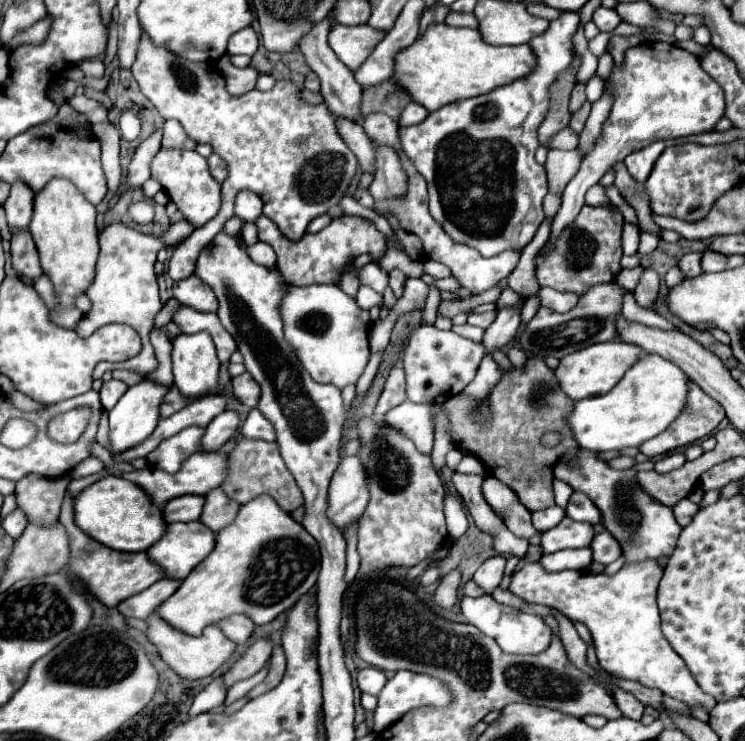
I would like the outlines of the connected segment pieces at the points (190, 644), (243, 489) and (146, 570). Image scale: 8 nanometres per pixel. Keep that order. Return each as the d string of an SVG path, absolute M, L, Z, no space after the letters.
M150 614L146 622L148 622L146 636L158 648L160 658L184 678L204 678L204 676L212 674L216 668L220 668L224 662L230 660L234 646L236 646L232 640L228 640L220 632L220 628L216 624L206 626L200 636L190 636L190 634L184 634L182 630L178 630L178 628L172 628L166 620L162 620L156 614Z
M240 440L236 448L228 454L232 458L232 472L228 472L228 480L222 484L224 492L236 500L238 504L246 504L254 500L256 496L268 494L272 496L286 512L294 512L302 506L302 492L294 482L294 476L288 472L280 448L276 442L264 442L264 440Z
M66 491L64 504L62 504L62 514L60 514L60 522L68 528L70 534L70 564L68 564L68 574L72 578L80 578L86 582L86 586L94 592L94 596L106 604L106 606L118 606L122 600L146 590L148 586L152 586L154 582L158 582L160 578L164 578L162 568L152 562L148 558L146 552L116 552L112 548L102 546L100 542L96 542L94 538L90 538L86 532L82 532L72 518L73 498Z

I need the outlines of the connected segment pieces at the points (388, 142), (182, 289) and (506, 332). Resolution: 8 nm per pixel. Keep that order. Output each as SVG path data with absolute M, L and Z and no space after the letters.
M372 112L366 116L362 128L366 130L366 134L376 140L376 144L384 144L396 152L402 150L400 144L400 136L398 136L398 124L396 120L392 120L388 114L384 112Z
M190 276L182 282L174 282L172 294L180 304L192 306L200 312L216 312L218 310L218 300L216 300L212 288L208 288L208 284L200 282L200 278L196 278L196 276Z
M522 296L522 302L518 306L504 306L498 310L496 320L484 332L482 344L486 348L486 354L492 354L492 350L496 350L496 348L506 348L508 342L516 336L516 330L520 326L520 310L522 310L524 300L526 298Z

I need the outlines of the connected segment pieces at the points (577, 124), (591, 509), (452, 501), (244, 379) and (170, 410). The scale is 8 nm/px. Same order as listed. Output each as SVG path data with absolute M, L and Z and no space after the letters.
M584 102L584 106L582 106L576 114L572 114L572 118L570 118L570 128L572 128L576 134L582 132L584 122L586 122L586 118L588 118L588 112L590 112L590 102Z
M574 492L570 496L570 502L566 506L566 516L576 518L578 522L588 522L588 524L600 524L600 510L592 504L592 500L582 494Z
M446 494L444 512L446 512L446 522L448 522L450 538L452 540L460 538L466 532L466 528L468 528L468 520L466 520L466 514L462 510L462 504L452 494Z
M248 372L232 378L232 390L234 390L234 396L238 396L238 400L242 404L246 404L248 408L254 408L258 404L260 386L252 380L252 376Z
M172 386L170 392L168 392L168 396L166 396L164 402L162 402L162 418L168 418L168 416L176 414L178 410L186 408L190 402L194 402L194 398L186 398L186 396L182 396L182 394L178 392L178 388Z

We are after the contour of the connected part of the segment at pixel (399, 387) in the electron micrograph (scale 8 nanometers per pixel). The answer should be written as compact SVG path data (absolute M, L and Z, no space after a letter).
M396 366L396 368L392 368L392 372L384 384L384 392L376 404L374 414L378 418L382 418L388 410L402 404L404 400L406 400L406 378L404 378L404 370L400 366Z

